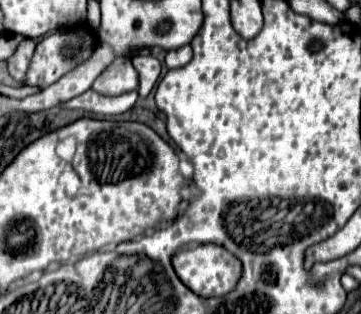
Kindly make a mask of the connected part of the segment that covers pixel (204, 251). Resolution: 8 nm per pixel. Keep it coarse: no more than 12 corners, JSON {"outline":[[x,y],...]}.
{"outline":[[213,245],[173,257],[179,279],[199,297],[237,285],[239,259]]}

